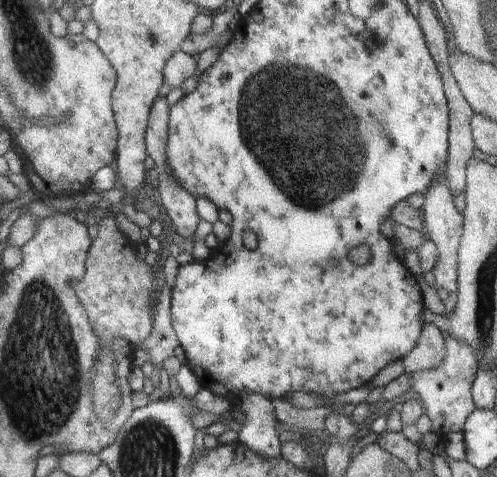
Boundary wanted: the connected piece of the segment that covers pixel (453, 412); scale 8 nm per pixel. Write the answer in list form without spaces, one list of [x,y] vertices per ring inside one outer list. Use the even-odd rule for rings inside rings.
[[[447,336],[443,340],[445,354],[442,363],[434,369],[413,373],[410,390],[417,393],[425,406],[425,414],[432,422],[430,432],[445,440],[448,434],[460,432],[466,418],[475,409],[470,388],[479,368],[468,344]]]

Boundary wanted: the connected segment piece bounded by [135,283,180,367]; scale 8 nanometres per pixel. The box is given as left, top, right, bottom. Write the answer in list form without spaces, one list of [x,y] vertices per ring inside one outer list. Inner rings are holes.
[[[167,283],[164,284],[157,299],[153,334],[141,346],[135,347],[147,349],[147,352],[154,356],[155,364],[161,367],[174,355],[174,350],[180,345],[172,323],[172,290]]]

